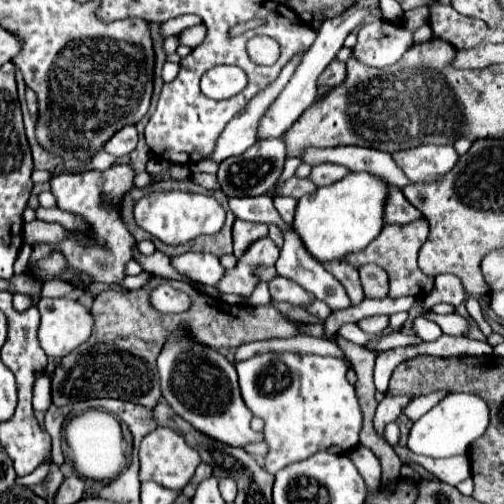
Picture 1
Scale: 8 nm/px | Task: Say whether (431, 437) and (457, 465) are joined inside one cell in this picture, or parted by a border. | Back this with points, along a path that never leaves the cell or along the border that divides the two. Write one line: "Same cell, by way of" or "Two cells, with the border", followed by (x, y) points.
Two cells, with the border (407, 446), (407, 448), (409, 448), (409, 450), (411, 450), (413, 454), (435, 457), (436, 459), (458, 455), (467, 455)

